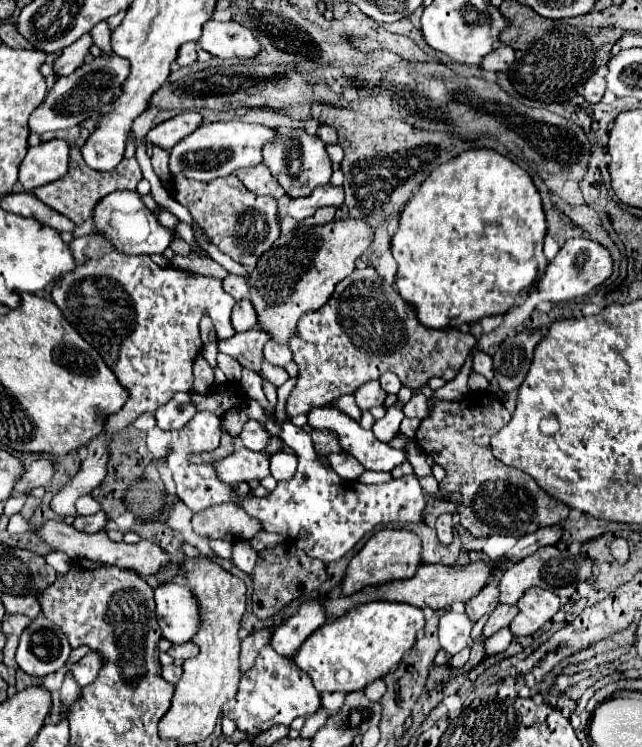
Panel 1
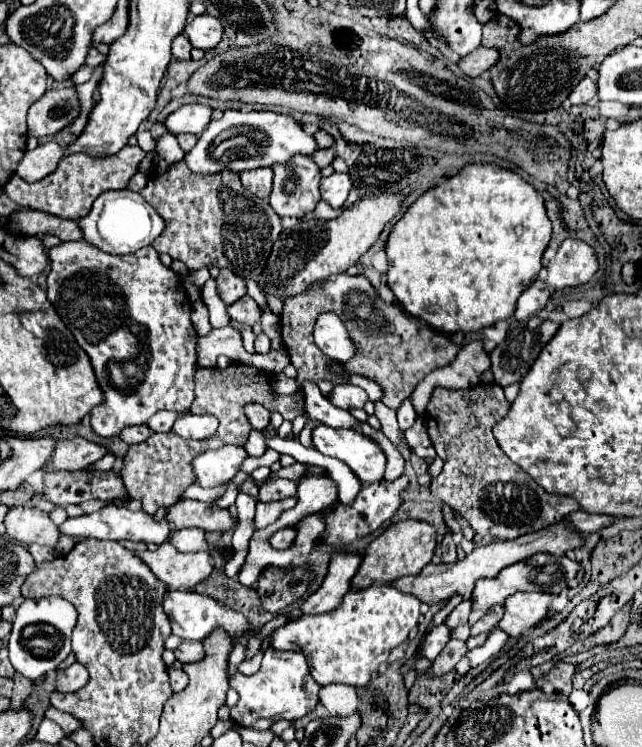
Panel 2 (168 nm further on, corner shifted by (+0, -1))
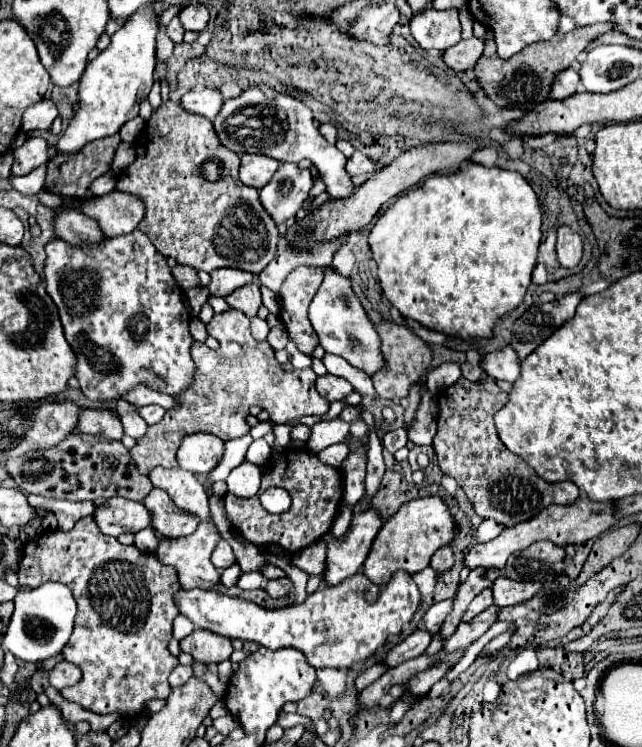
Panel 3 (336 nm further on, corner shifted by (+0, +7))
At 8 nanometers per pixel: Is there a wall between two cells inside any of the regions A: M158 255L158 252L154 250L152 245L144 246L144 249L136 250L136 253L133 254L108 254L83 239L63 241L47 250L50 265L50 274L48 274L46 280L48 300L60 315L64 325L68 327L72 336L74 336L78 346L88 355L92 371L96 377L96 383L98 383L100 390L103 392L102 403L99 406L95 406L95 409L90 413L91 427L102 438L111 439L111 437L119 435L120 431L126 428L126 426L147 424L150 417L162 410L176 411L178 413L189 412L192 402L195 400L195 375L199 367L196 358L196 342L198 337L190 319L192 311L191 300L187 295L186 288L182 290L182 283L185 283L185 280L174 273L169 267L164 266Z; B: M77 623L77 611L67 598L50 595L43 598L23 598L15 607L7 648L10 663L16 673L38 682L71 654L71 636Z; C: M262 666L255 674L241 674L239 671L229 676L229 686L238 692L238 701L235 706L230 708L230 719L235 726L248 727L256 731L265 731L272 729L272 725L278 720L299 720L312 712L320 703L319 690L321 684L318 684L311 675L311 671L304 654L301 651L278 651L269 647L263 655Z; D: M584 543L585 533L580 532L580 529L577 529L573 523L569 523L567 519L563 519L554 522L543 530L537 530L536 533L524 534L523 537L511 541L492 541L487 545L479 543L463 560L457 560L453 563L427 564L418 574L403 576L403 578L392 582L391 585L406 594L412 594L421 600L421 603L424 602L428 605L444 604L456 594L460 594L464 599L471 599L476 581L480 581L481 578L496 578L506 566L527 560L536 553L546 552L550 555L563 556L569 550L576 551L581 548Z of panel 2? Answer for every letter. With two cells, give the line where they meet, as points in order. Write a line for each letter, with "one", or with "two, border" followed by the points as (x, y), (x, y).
A: one
B: one
C: one
D: one

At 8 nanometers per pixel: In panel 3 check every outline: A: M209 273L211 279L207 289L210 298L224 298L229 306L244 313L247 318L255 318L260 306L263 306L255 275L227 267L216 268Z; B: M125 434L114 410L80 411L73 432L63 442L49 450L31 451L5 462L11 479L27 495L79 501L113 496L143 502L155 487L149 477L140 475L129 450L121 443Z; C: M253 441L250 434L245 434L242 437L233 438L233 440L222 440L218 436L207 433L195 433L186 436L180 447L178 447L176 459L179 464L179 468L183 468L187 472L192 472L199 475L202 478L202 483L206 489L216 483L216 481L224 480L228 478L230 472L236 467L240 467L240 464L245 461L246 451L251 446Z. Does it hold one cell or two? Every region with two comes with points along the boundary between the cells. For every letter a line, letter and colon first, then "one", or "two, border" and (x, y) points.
A: two, border (255, 282), (253, 281), (234, 289), (225, 298)
B: two, border (73, 432), (100, 435), (120, 441)
C: two, border (225, 441), (223, 455), (218, 464), (214, 469), (202, 476)

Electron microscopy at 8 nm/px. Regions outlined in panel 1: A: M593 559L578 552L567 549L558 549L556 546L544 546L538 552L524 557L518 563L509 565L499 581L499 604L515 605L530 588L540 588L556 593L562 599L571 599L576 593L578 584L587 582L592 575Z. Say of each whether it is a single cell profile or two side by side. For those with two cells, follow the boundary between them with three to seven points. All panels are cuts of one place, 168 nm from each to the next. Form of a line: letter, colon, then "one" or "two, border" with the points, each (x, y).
A: one

